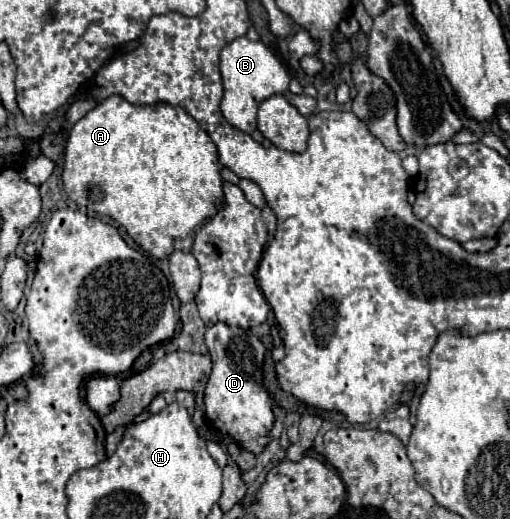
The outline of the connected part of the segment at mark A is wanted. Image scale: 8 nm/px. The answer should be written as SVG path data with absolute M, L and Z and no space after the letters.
M122 96L106 98L68 128L62 184L76 204L112 216L136 244L156 258L168 258L174 250L190 252L196 230L218 212L222 200L218 152L200 124L178 106L134 106Z

